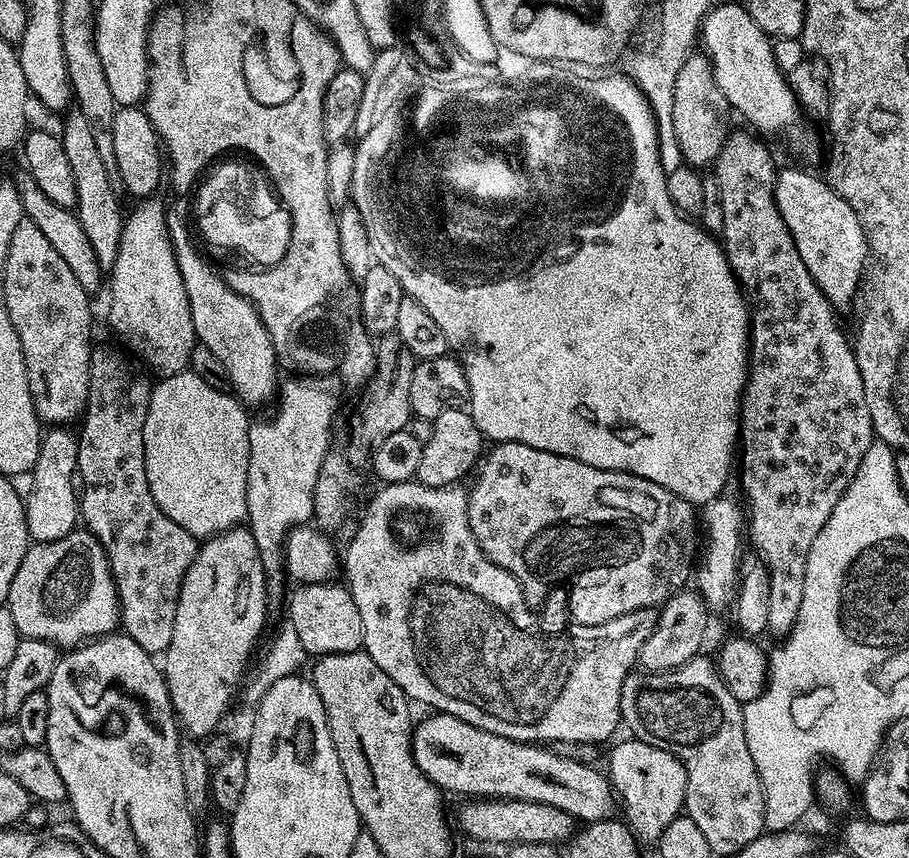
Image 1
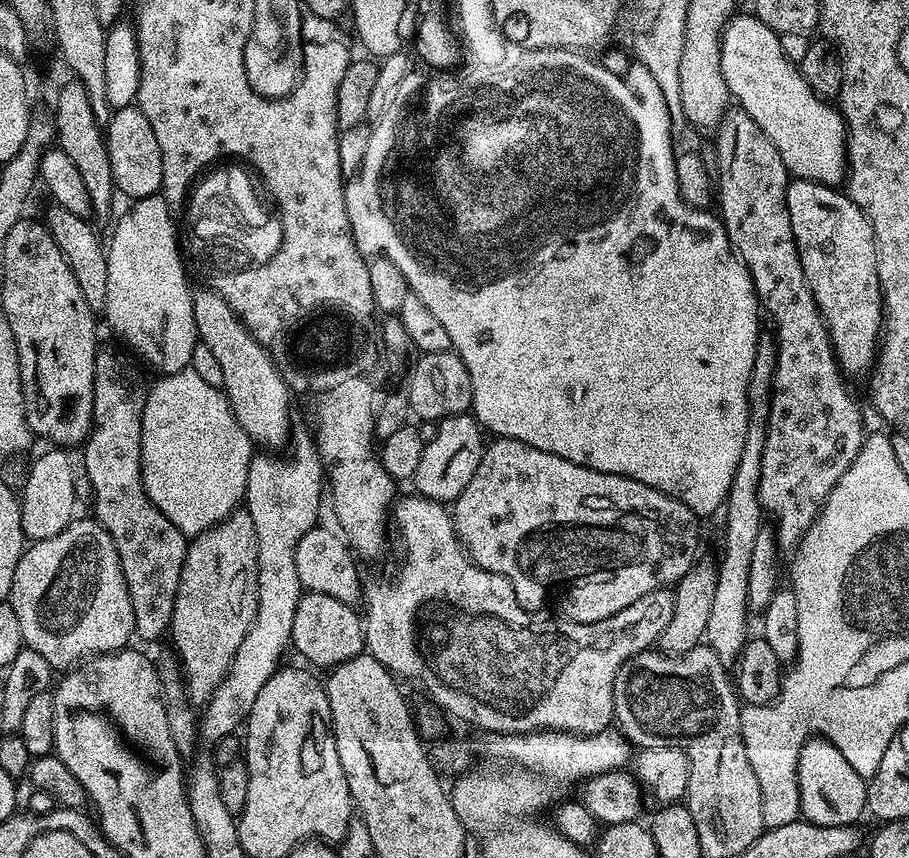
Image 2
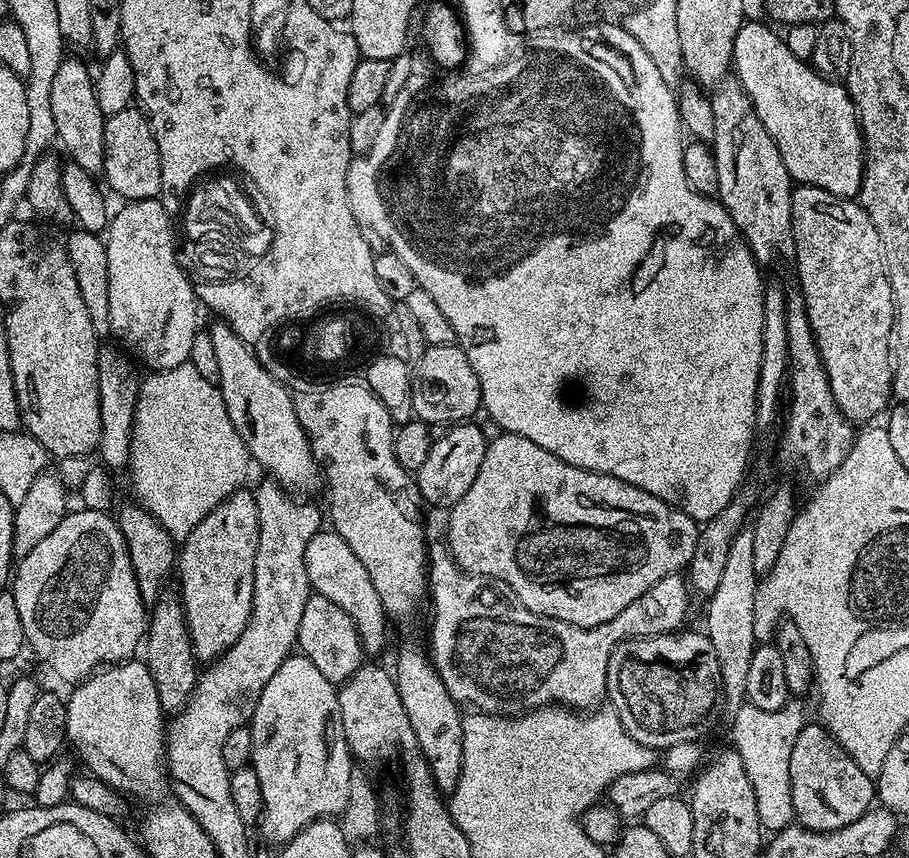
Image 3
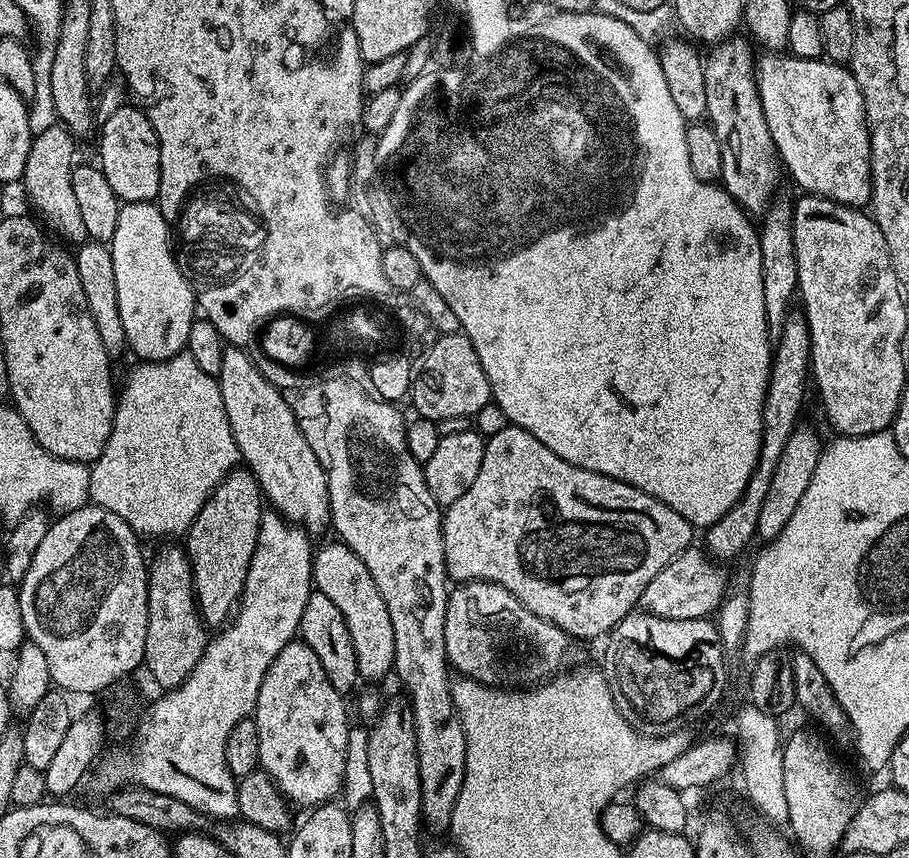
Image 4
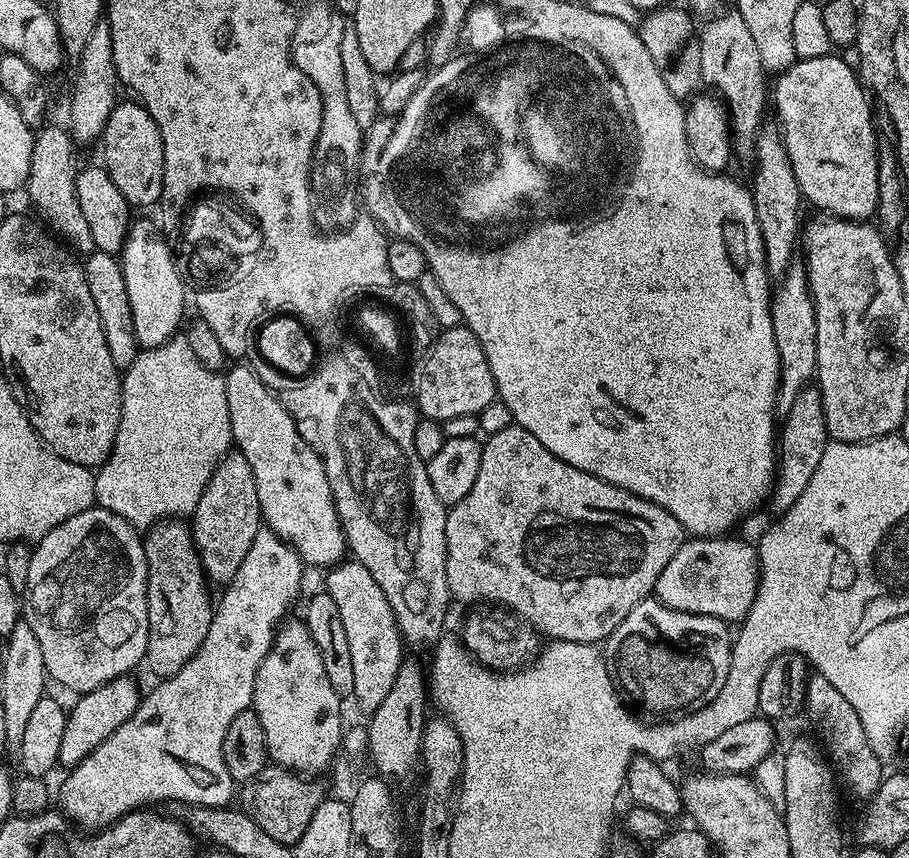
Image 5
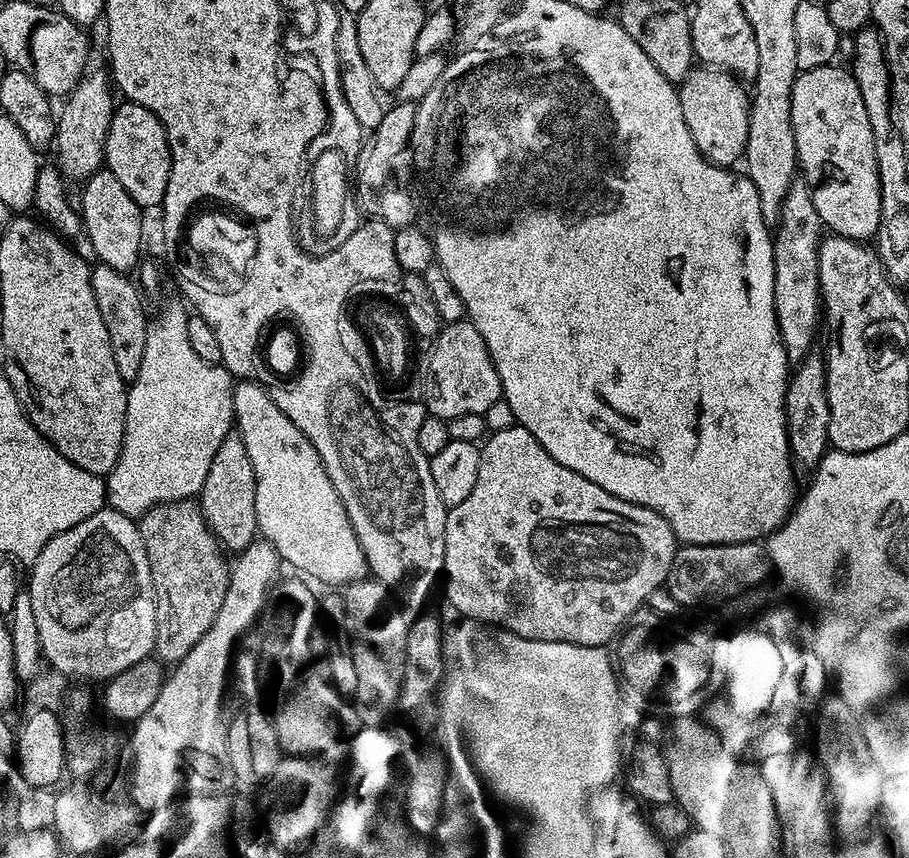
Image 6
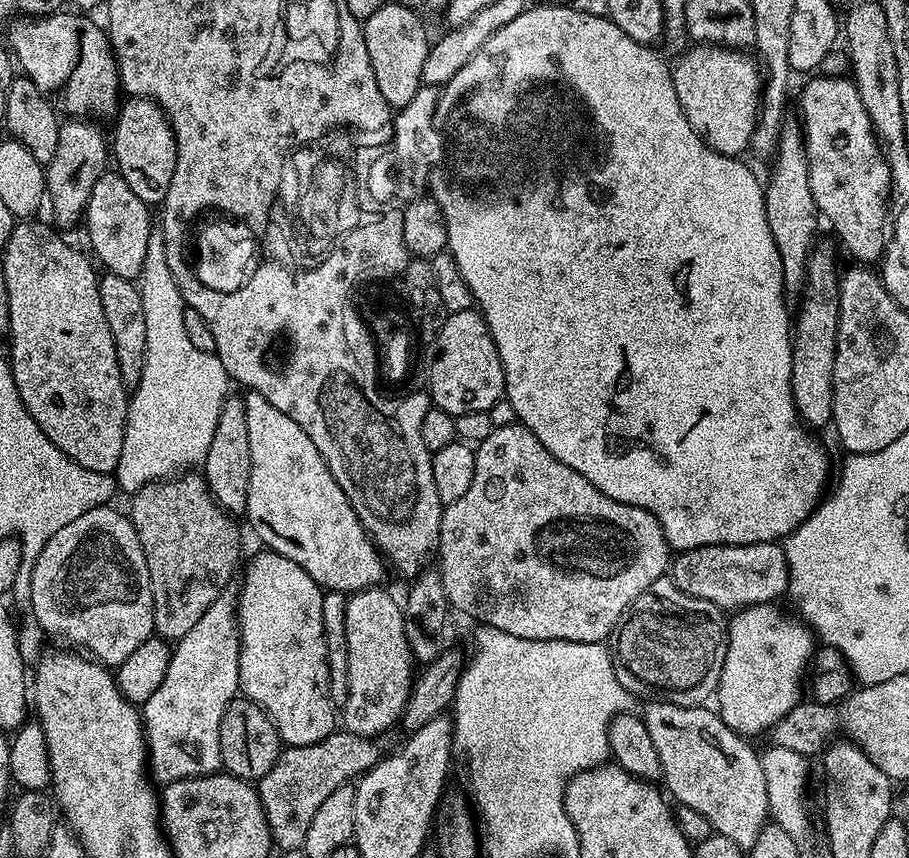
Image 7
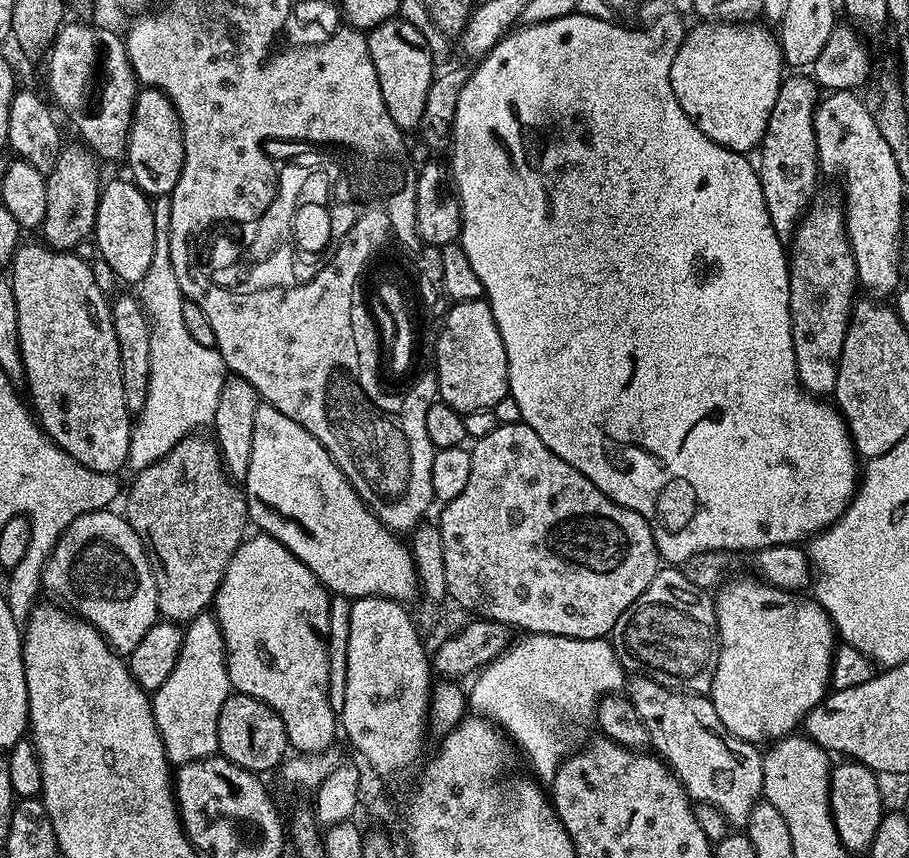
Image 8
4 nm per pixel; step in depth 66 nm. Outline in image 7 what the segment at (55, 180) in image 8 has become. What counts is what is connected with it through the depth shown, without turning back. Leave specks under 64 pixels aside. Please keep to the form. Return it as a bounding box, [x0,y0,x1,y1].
[46,118,110,229]

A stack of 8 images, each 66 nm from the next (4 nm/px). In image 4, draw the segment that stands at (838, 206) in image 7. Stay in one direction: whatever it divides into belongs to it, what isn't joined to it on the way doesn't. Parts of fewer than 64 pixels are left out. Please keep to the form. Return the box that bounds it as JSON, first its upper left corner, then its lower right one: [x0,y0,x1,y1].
[756,50,872,205]

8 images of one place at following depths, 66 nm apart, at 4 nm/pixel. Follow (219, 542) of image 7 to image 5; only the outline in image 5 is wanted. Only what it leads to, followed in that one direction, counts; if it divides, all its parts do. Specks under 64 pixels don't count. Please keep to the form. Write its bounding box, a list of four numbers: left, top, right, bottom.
[142,519,214,678]

